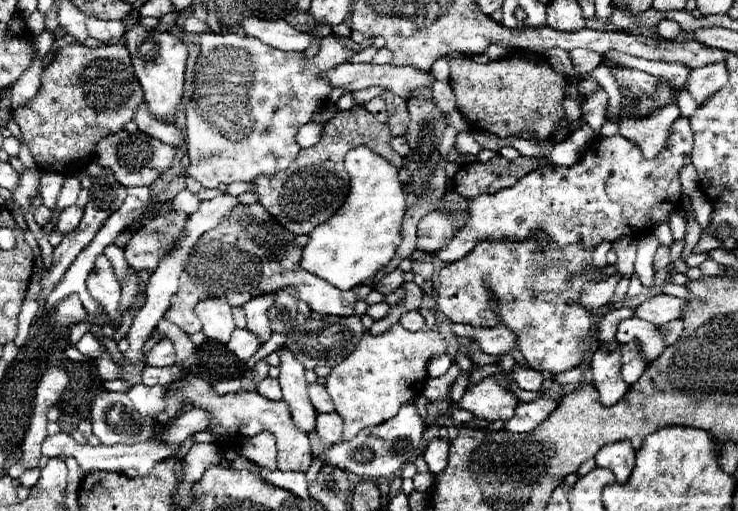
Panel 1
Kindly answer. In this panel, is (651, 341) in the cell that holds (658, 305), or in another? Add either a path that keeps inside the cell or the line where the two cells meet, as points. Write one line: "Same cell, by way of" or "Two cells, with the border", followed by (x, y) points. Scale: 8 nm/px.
Two cells, with the border (634, 316), (640, 319), (649, 320), (649, 322), (652, 323), (652, 325), (659, 326)

